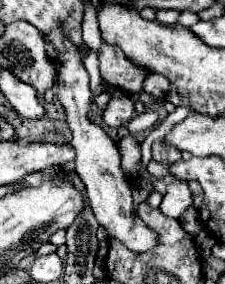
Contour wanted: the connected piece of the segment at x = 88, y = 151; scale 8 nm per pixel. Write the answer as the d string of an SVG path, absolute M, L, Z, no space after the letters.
M59 28L51 30L49 34L51 44L61 50L59 58L55 60L55 68L59 74L59 86L57 86L57 100L61 102L65 116L67 116L67 124L73 132L73 148L77 150L77 158L75 158L75 170L79 174L79 178L83 180L85 188L87 188L87 198L89 204L93 208L93 214L97 218L97 222L101 226L107 228L109 238L117 238L119 242L123 242L129 250L133 252L147 252L155 246L157 242L157 234L151 234L151 228L147 228L137 216L131 214L133 210L133 198L131 198L131 188L125 180L125 174L121 170L121 160L119 160L119 150L115 148L113 140L107 136L107 132L99 126L95 126L93 122L89 122L87 114L89 114L89 106L91 106L91 90L89 90L89 76L87 70L81 62L79 56L79 48L73 46L71 40L67 40Z

